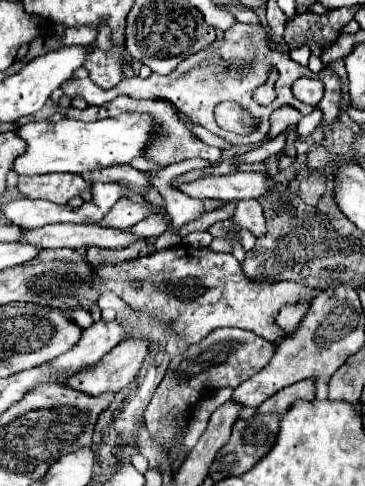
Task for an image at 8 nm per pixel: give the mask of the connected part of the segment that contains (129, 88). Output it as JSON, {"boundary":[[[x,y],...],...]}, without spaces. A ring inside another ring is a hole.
{"boundary":[[[237,23],[237,27],[233,27],[233,31],[227,31],[223,37],[219,37],[213,43],[213,47],[207,47],[205,51],[199,51],[199,53],[187,57],[169,75],[151,73],[149,79],[141,79],[141,77],[123,79],[117,87],[107,89],[107,91],[103,91],[101,87],[97,87],[89,77],[87,79],[69,79],[69,83],[61,85],[61,91],[63,91],[63,95],[67,95],[71,99],[77,97],[77,95],[81,95],[89,105],[103,105],[107,101],[113,101],[119,93],[131,95],[135,99],[169,99],[169,101],[173,101],[177,105],[179,111],[183,111],[185,115],[189,115],[189,119],[193,123],[203,125],[205,129],[209,129],[211,133],[223,137],[225,141],[229,141],[233,145],[243,145],[243,143],[259,143],[259,141],[265,139],[267,129],[269,129],[269,115],[275,109],[279,109],[283,105],[291,105],[291,107],[299,109],[303,115],[307,115],[307,113],[311,113],[315,109],[311,105],[301,103],[293,95],[293,91],[291,91],[293,83],[299,77],[307,77],[307,75],[311,79],[319,79],[325,85],[325,95],[319,101],[319,109],[323,111],[323,123],[331,123],[339,115],[339,101],[341,101],[341,83],[339,83],[339,77],[329,67],[325,67],[321,73],[311,73],[307,67],[295,63],[281,47],[277,47],[277,43],[267,35],[267,31],[263,29],[263,25],[243,25],[243,23]],[[271,67],[275,67],[279,71],[279,79],[275,83],[277,97],[275,97],[275,101],[271,105],[263,107],[263,105],[259,105],[259,103],[253,101],[253,91],[267,81],[267,71]],[[229,99],[231,101],[239,101],[241,99],[241,105],[245,109],[255,111],[255,119],[259,119],[255,131],[245,133],[245,135],[237,135],[237,133],[221,129],[215,123],[215,115],[213,115],[215,105],[221,103],[221,101],[229,101]]]}

